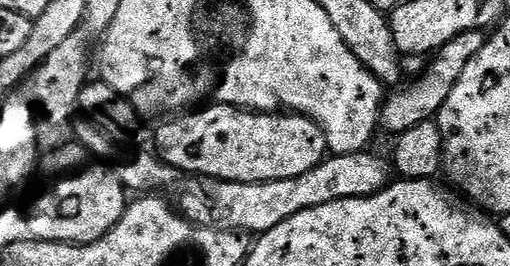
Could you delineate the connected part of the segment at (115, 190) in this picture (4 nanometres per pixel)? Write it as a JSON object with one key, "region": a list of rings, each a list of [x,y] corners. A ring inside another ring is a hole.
{"region":[[[79,144],[64,146],[56,154],[56,170],[60,175],[41,192],[27,215],[26,226],[33,239],[58,242],[69,246],[90,246],[113,233],[126,213],[126,191],[115,173],[92,164],[85,170],[86,151]]]}

